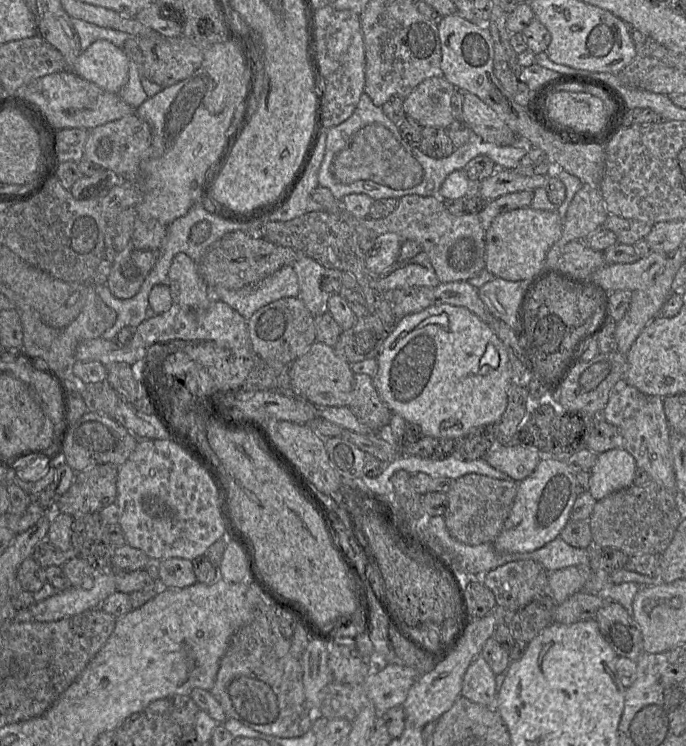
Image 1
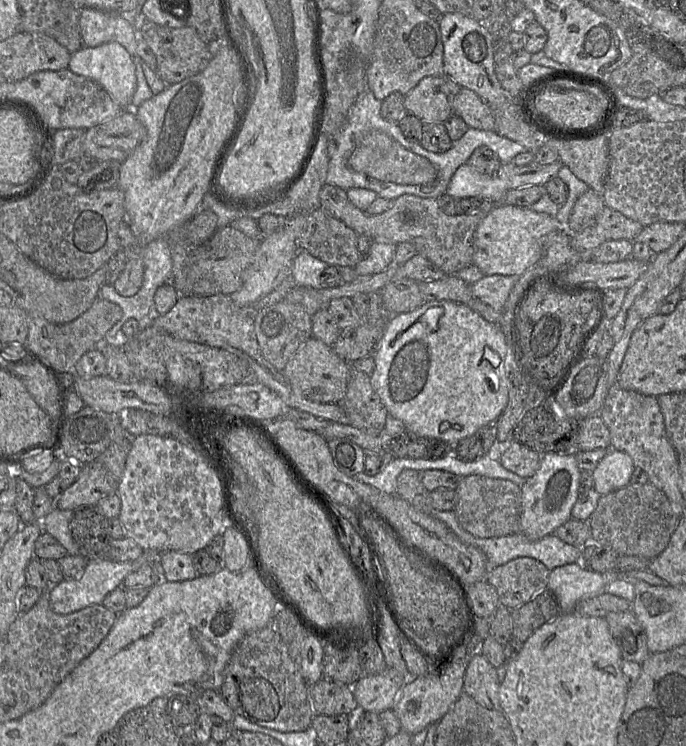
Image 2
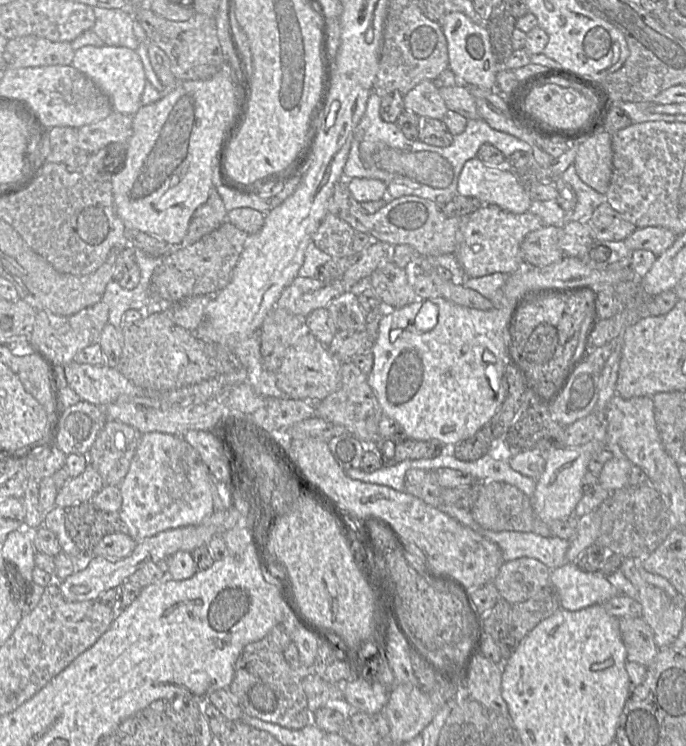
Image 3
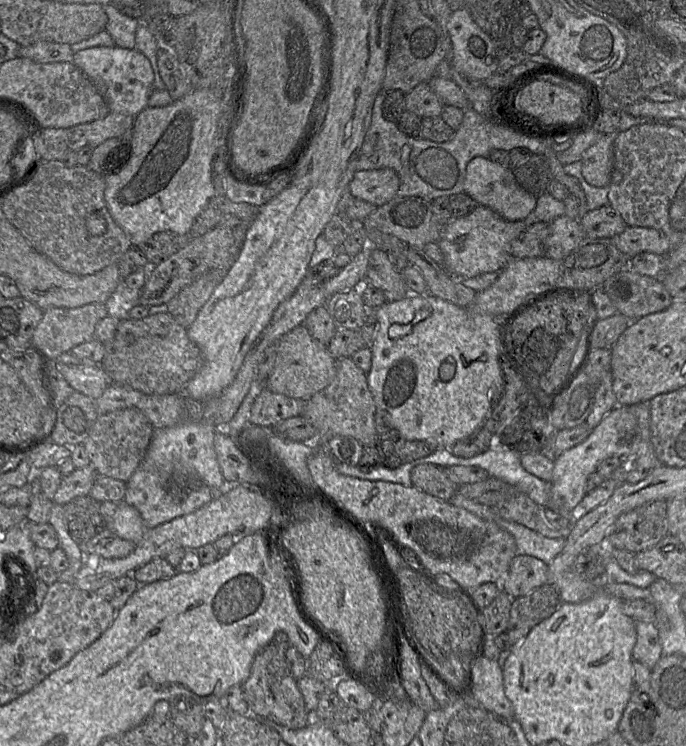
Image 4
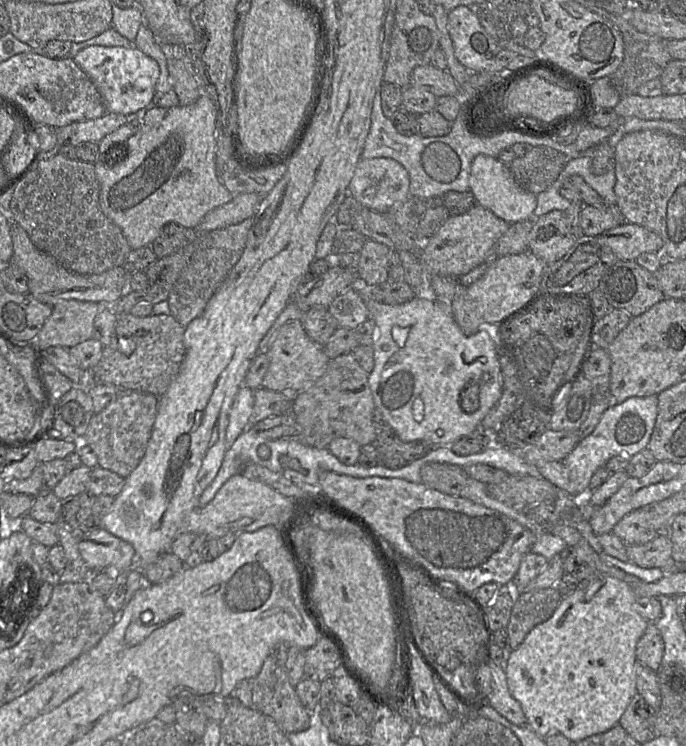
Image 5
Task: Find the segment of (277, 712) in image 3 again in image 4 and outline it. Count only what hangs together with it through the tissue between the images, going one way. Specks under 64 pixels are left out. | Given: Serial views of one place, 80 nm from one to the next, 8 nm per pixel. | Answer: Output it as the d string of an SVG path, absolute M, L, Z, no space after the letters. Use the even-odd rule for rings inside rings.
M271 643L263 647L254 657L251 672L247 680L242 684L244 698L253 716L262 716L289 729L301 729L307 726L312 720L312 713L306 708L304 697L298 688L298 681L295 679L288 667L285 654L279 651Z

